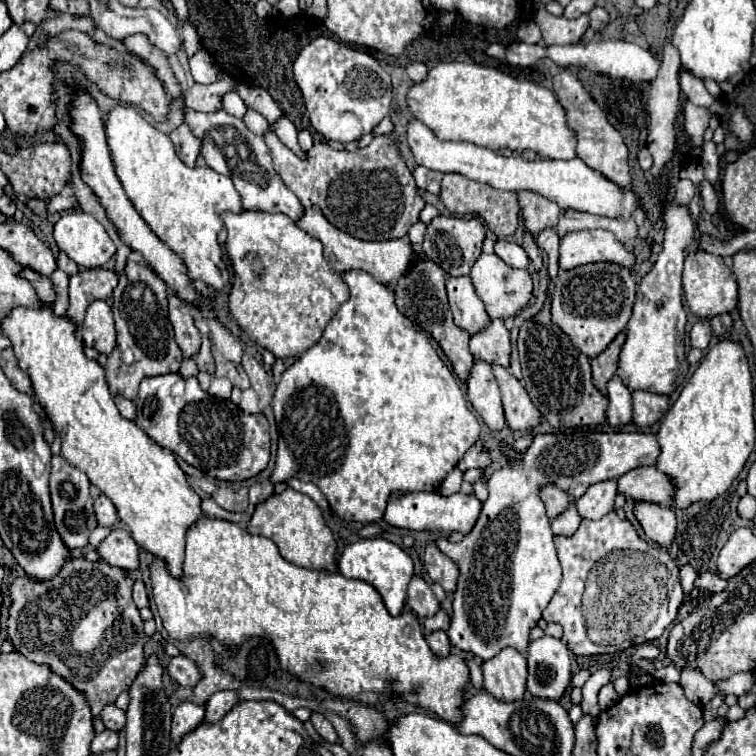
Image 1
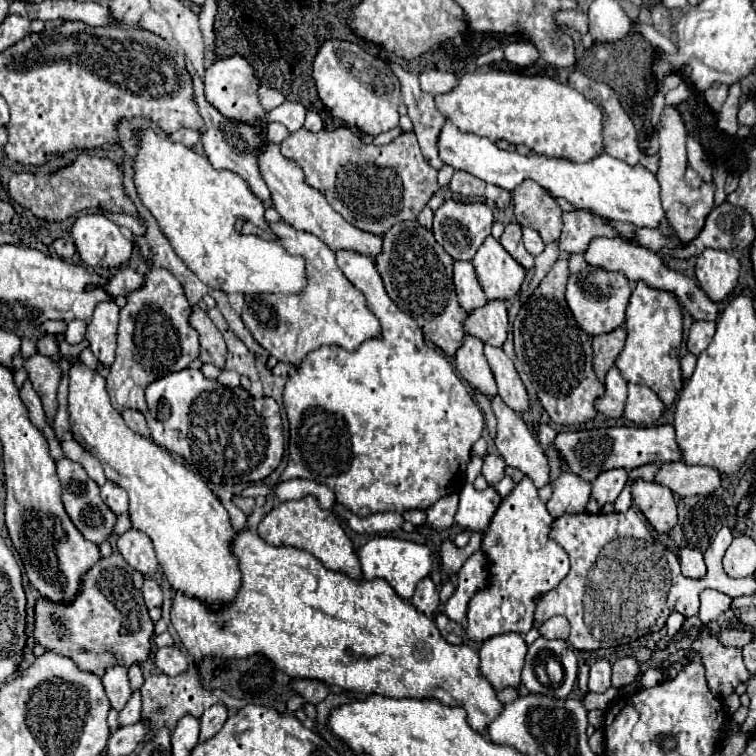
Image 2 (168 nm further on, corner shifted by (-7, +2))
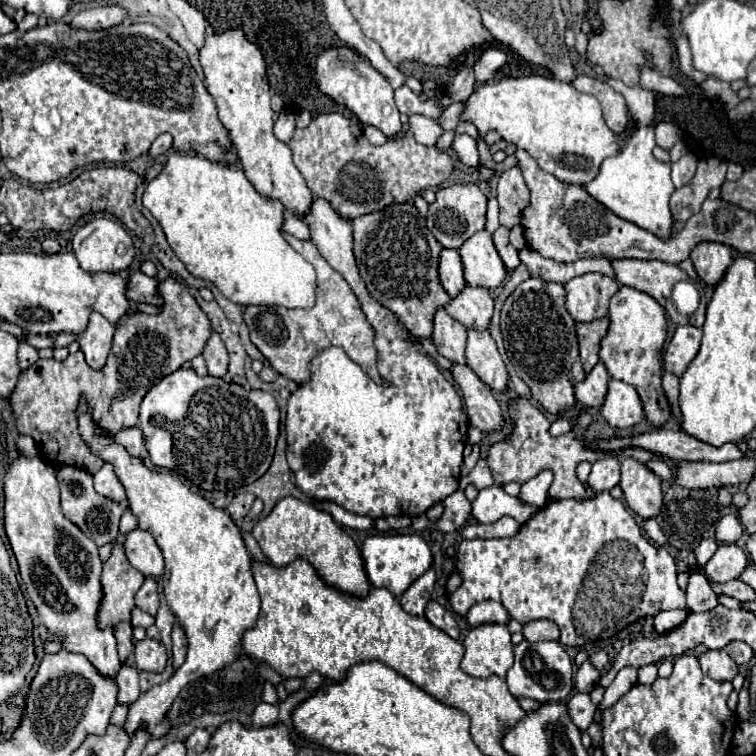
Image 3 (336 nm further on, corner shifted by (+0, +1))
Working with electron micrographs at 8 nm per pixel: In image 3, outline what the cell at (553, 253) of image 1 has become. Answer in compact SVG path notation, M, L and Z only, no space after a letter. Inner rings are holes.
M529 278L505 300L501 310L505 352L511 356L517 376L531 388L533 400L547 414L559 416L575 406L575 384L585 380L579 360L575 320L565 310L565 288L559 282Z

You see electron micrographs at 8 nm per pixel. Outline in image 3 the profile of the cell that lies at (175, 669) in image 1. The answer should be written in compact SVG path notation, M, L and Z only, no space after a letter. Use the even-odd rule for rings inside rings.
M153 638L135 642L133 656L135 656L137 668L145 672L163 672L167 666L167 650L159 640L153 640Z

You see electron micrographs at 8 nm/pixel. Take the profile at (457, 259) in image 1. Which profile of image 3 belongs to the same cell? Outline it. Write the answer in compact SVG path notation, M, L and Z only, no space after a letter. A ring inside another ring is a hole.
M455 184L449 188L439 188L437 200L429 206L427 228L443 248L459 250L475 232L485 228L485 210L487 198L475 184Z

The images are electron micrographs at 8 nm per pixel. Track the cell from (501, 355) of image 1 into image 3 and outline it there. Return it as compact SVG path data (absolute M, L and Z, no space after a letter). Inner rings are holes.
M467 286L445 306L447 314L471 330L489 330L493 316L493 298L487 288Z

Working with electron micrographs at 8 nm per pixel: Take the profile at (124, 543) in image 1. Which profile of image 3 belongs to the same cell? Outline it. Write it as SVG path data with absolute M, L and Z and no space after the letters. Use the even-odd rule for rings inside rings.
M133 530L125 536L125 556L133 568L143 576L161 576L163 574L163 556L155 544L155 538L149 532Z

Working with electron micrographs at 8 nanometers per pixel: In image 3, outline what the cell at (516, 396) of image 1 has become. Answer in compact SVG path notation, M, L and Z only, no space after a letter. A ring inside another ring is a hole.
M469 330L467 338L467 366L491 388L497 392L505 392L509 384L509 374L505 368L505 362L501 360L501 354L495 346L495 340L489 336L489 332L475 332Z

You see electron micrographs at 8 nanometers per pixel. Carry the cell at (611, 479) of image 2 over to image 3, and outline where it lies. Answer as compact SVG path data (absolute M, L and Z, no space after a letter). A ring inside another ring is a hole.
M615 456L597 460L591 468L587 484L593 492L605 492L619 484L619 460Z

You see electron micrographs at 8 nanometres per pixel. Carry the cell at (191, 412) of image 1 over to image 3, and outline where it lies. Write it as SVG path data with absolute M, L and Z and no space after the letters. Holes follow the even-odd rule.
M179 368L151 388L139 406L139 420L151 462L181 474L203 490L227 492L259 480L271 466L279 436L279 406L269 392L247 392L239 384L225 382L223 378L197 376L191 368Z

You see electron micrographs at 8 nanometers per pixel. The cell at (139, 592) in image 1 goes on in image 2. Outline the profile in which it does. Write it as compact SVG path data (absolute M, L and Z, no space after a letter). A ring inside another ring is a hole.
M148 577L144 581L144 587L142 587L142 593L144 593L144 601L146 601L146 607L152 609L152 607L162 607L162 589L160 585Z

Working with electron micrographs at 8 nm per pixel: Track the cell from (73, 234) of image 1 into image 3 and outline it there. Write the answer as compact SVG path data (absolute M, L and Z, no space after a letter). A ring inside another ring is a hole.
M93 218L83 224L73 236L73 252L87 272L121 272L127 270L135 258L135 248L127 230L109 218Z

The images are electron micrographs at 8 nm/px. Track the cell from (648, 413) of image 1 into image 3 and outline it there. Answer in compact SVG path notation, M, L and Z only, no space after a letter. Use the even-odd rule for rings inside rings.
M613 378L609 382L609 392L601 408L601 414L615 428L631 428L645 418L637 390L631 384Z

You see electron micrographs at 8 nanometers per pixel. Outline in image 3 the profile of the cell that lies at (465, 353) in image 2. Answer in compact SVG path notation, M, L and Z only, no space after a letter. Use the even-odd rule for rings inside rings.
M439 308L433 320L433 344L437 352L449 358L453 364L467 364L465 346L467 346L467 328L453 320L445 308Z

